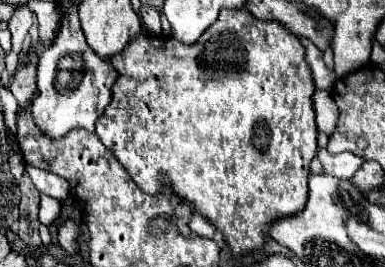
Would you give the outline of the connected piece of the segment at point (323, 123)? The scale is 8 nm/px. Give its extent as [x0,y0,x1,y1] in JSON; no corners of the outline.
[313,89,339,135]

